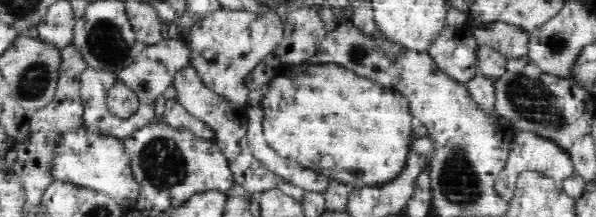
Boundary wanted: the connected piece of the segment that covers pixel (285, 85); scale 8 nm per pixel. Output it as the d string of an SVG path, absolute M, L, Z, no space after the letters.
M298 65L269 84L262 106L266 111L264 135L270 148L284 158L294 159L306 170L316 170L323 177L336 178L339 184L354 189L382 188L402 178L416 142L412 105L403 94L354 76L354 72L338 65L312 65L308 69Z

